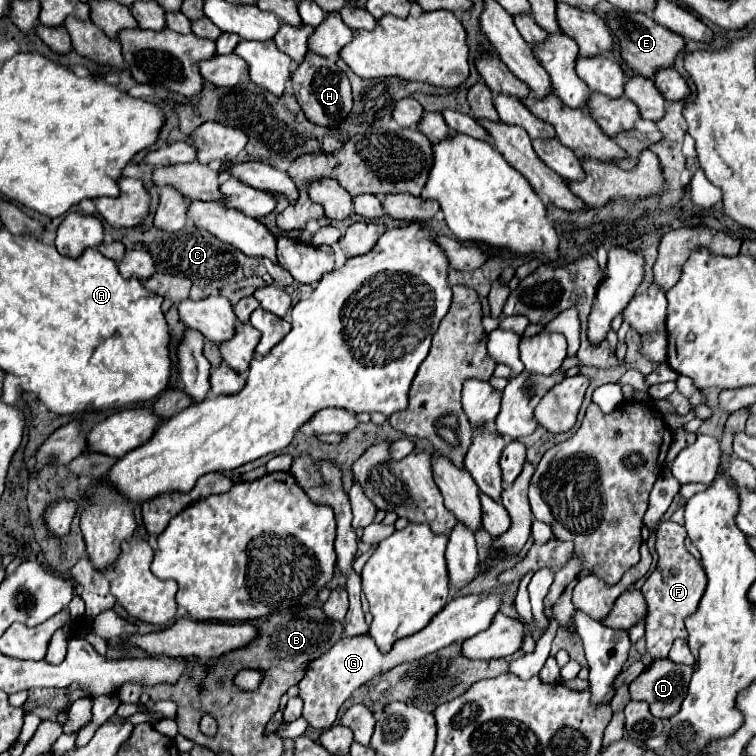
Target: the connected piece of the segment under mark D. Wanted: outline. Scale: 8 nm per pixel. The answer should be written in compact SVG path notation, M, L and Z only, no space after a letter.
M667 658L653 660L653 664L631 682L631 700L647 702L655 718L669 720L681 710L681 702L689 690L691 674L693 666L675 664Z

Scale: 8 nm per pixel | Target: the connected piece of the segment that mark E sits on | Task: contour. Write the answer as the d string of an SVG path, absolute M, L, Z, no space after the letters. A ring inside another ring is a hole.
M613 8L607 12L605 22L619 42L623 60L627 60L635 74L641 74L645 78L653 78L655 70L659 68L673 66L675 56L685 48L685 40L679 34L669 32L669 28L661 28L661 24L641 12L621 12L619 8Z

